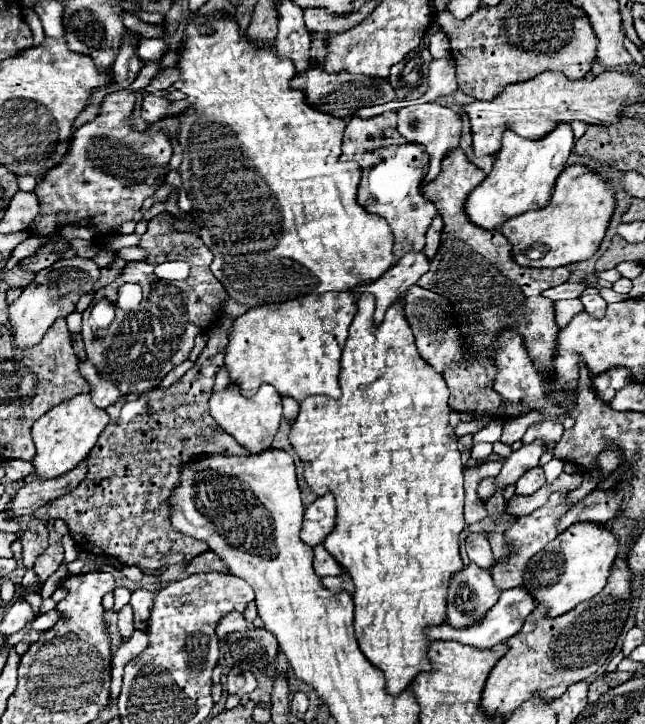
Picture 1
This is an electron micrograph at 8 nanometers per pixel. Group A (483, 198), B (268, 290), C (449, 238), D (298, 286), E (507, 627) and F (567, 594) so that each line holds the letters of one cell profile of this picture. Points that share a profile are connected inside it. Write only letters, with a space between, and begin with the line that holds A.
A
B D
C
E
F

